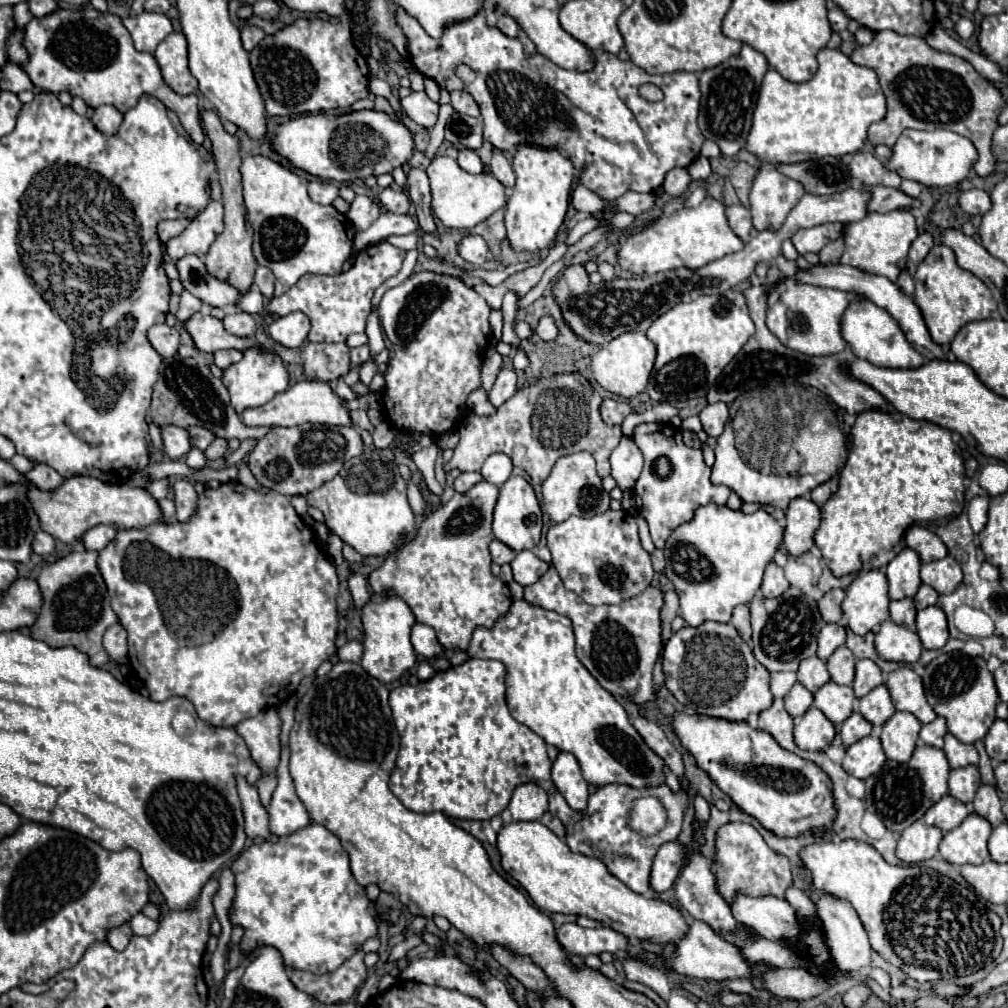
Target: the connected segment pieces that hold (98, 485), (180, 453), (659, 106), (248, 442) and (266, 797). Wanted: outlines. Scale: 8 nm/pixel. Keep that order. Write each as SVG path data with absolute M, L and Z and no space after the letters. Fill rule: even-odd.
M72 477L66 479L62 487L50 493L42 493L40 489L30 491L30 501L40 517L42 529L52 537L72 543L80 539L94 525L110 525L114 529L144 529L152 523L166 523L160 503L148 493L144 487L132 487L128 483L122 485L106 485L94 477Z
M176 425L162 427L162 441L164 441L164 453L170 459L184 459L192 447L188 439L188 431Z
M398 11L398 25L410 39L410 61L414 67L434 79L440 89L446 91L466 91L474 97L480 107L482 121L484 121L484 139L492 143L500 151L514 153L518 145L534 145L540 149L558 149L566 155L584 187L598 193L602 199L614 201L616 197L624 195L626 191L638 193L652 193L656 191L664 175L674 167L688 167L700 153L704 137L696 125L698 117L698 77L696 73L676 71L666 75L648 75L644 69L634 65L632 61L620 61L616 55L606 51L594 53L594 67L590 71L578 69L562 69L554 65L548 57L536 53L526 55L520 39L510 39L496 27L488 27L482 13L472 17L470 21L460 21L458 25L450 25L446 33L434 41L408 13ZM464 63L474 73L476 79L470 85L464 85L454 69ZM654 83L662 89L664 99L650 103L644 101L638 93L640 85Z
M244 439L244 441L240 443L240 447L238 447L230 457L226 457L226 465L236 465L236 463L240 463L240 461L250 453L250 449L254 447L254 443L256 443L256 439Z
M266 709L258 717L250 717L236 725L236 733L246 741L252 761L260 767L262 777L256 781L260 803L268 809L270 797L276 789L276 769L280 763L280 719L276 709Z

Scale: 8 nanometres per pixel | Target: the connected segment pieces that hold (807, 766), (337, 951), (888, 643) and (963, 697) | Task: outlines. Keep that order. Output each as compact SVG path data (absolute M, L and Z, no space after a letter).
M678 711L672 717L672 729L682 747L696 759L696 765L748 815L756 817L762 827L780 837L798 837L806 829L830 825L834 801L830 779L812 761L782 749L770 733L752 729L748 723L732 723L698 713Z
M310 823L292 835L280 837L278 843L264 841L260 845L252 845L232 863L232 871L236 875L236 899L230 909L230 921L232 925L242 925L246 929L240 941L242 953L248 953L258 945L272 945L282 953L288 967L328 973L338 969L338 965L360 949L366 939L378 935L376 907L366 897L364 887L354 881L350 861L338 837L334 837L334 833L324 825Z
M884 621L874 639L876 653L884 661L896 663L916 663L922 653L922 643L916 631L906 629L902 625L894 625L894 621Z
M962 651L942 653L926 665L922 675L926 699L936 711L936 715L946 719L948 731L962 743L974 743L984 739L986 731L994 723L998 691L994 685L994 677L986 667L982 657L970 657Z

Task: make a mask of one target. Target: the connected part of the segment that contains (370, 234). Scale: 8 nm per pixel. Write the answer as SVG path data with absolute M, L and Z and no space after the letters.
M384 211L370 229L354 237L354 245L356 245L356 251L362 251L370 245L376 245L388 239L390 235L408 235L408 233L416 233L416 229L418 225L410 215L394 215Z

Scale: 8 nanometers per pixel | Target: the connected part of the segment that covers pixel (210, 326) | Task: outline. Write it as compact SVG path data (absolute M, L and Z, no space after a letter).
M196 313L194 317L190 317L190 321L186 321L186 329L192 335L194 345L204 353L214 353L220 349L246 351L252 347L266 351L266 347L258 343L256 337L236 337L232 333L226 333L220 319L214 319L212 315Z

